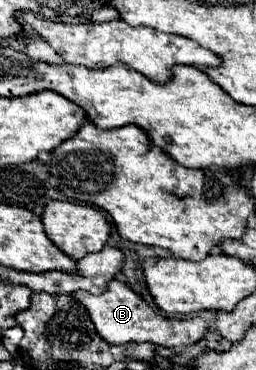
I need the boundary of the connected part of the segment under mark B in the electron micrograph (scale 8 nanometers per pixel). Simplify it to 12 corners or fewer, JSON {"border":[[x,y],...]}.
{"border":[[125,282],[71,296],[109,344],[177,348],[203,338],[201,318],[155,312]]}

